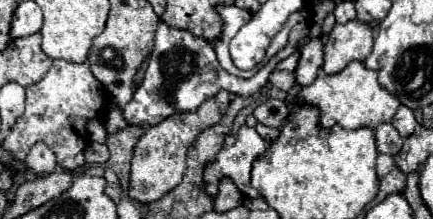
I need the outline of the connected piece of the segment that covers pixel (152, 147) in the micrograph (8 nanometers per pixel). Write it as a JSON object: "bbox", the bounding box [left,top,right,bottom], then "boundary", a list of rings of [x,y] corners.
{"bbox":[130,91,230,203],"boundary":[[[220,91],[212,99],[204,101],[196,111],[170,115],[162,123],[148,127],[146,133],[138,139],[138,145],[134,147],[130,171],[130,197],[140,203],[152,203],[158,201],[170,189],[174,189],[182,181],[182,175],[186,171],[186,151],[192,145],[194,137],[198,137],[206,127],[220,123],[228,103],[230,93]]]}

